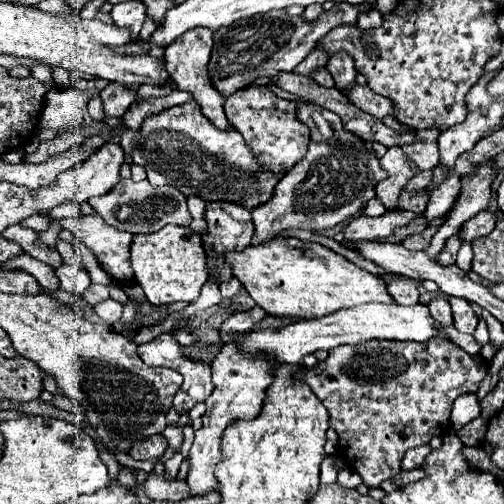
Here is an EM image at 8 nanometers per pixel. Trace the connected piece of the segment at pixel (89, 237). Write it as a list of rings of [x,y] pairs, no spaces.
[[[82,215],[82,217],[64,217],[58,219],[64,229],[74,233],[78,239],[86,243],[86,247],[96,255],[100,267],[112,275],[114,281],[124,283],[132,279],[130,253],[128,247],[132,243],[132,235],[126,231],[118,231],[108,225],[100,215]]]

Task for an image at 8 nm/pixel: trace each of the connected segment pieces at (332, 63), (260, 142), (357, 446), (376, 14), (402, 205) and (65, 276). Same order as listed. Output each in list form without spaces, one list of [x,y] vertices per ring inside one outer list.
[[[338,53],[338,55],[330,57],[326,69],[332,73],[332,77],[336,81],[336,87],[340,91],[346,91],[346,87],[350,87],[356,81],[356,75],[358,75],[358,71],[354,67],[354,61],[346,53]]]
[[[248,85],[244,87],[244,91],[236,91],[236,95],[230,95],[224,101],[224,111],[232,127],[240,131],[240,135],[256,155],[256,161],[260,161],[260,169],[280,175],[290,171],[306,155],[310,131],[296,119],[296,105],[274,95],[268,87]]]
[[[378,339],[378,341],[368,341],[368,343],[360,343],[356,347],[352,345],[340,345],[336,349],[330,349],[330,355],[326,361],[320,361],[314,369],[306,369],[304,371],[304,381],[310,385],[310,389],[314,391],[314,395],[324,403],[324,407],[330,413],[330,427],[336,429],[338,433],[338,455],[346,461],[348,467],[356,469],[356,473],[362,477],[366,487],[380,487],[382,481],[392,479],[394,475],[400,473],[400,463],[402,457],[408,449],[412,447],[420,447],[420,445],[428,445],[428,441],[432,437],[442,437],[450,431],[450,411],[452,411],[452,403],[458,395],[462,393],[470,393],[470,391],[478,391],[480,381],[486,377],[486,361],[480,355],[470,355],[466,353],[462,347],[458,347],[456,343],[452,343],[450,339],[432,339],[432,343],[410,343],[410,341],[392,341],[392,339]]]
[[[372,9],[368,15],[360,15],[356,25],[358,25],[360,29],[376,29],[376,27],[380,27],[382,21],[384,21],[382,13],[380,13],[378,9]]]
[[[402,191],[398,209],[408,209],[408,211],[414,211],[414,213],[422,213],[426,209],[426,193],[424,191],[416,191],[416,193]]]
[[[62,263],[62,265],[56,269],[56,275],[58,275],[58,279],[60,279],[60,289],[64,289],[66,293],[70,293],[70,295],[76,297],[78,301],[82,301],[82,295],[84,295],[84,291],[86,291],[88,285],[90,285],[90,275],[88,275],[88,271],[78,269],[76,265],[70,267],[70,265],[64,265],[64,263]]]

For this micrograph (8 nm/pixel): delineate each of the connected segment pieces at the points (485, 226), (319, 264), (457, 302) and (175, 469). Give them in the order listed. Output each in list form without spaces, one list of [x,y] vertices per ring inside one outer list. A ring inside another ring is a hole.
[[[480,211],[480,215],[474,215],[468,223],[464,223],[464,227],[460,229],[460,241],[462,243],[472,243],[478,237],[488,235],[494,229],[496,223],[496,215],[490,211]]]
[[[280,237],[268,243],[248,245],[240,253],[228,253],[226,261],[232,265],[234,277],[248,289],[250,297],[274,317],[316,319],[364,303],[394,305],[382,277],[360,269],[346,257],[314,241]]]
[[[450,297],[450,305],[452,305],[452,315],[454,315],[454,325],[460,333],[468,333],[474,335],[476,325],[478,325],[478,317],[474,313],[474,309],[470,307],[468,301],[458,299],[458,297]]]
[[[179,452],[174,454],[174,456],[165,463],[165,473],[168,479],[173,479],[177,476],[183,459],[182,454]]]

